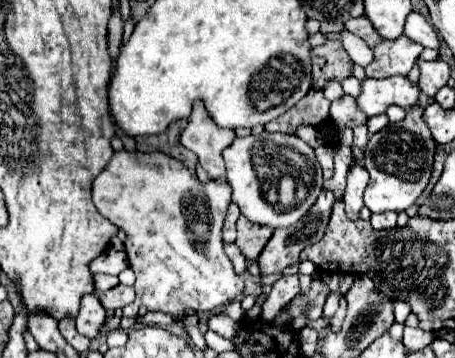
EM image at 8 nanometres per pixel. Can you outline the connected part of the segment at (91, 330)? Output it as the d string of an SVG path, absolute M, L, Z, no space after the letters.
M95 292L85 294L81 298L81 310L77 314L77 330L87 338L97 338L101 324L105 322L105 308L101 308L101 302Z

